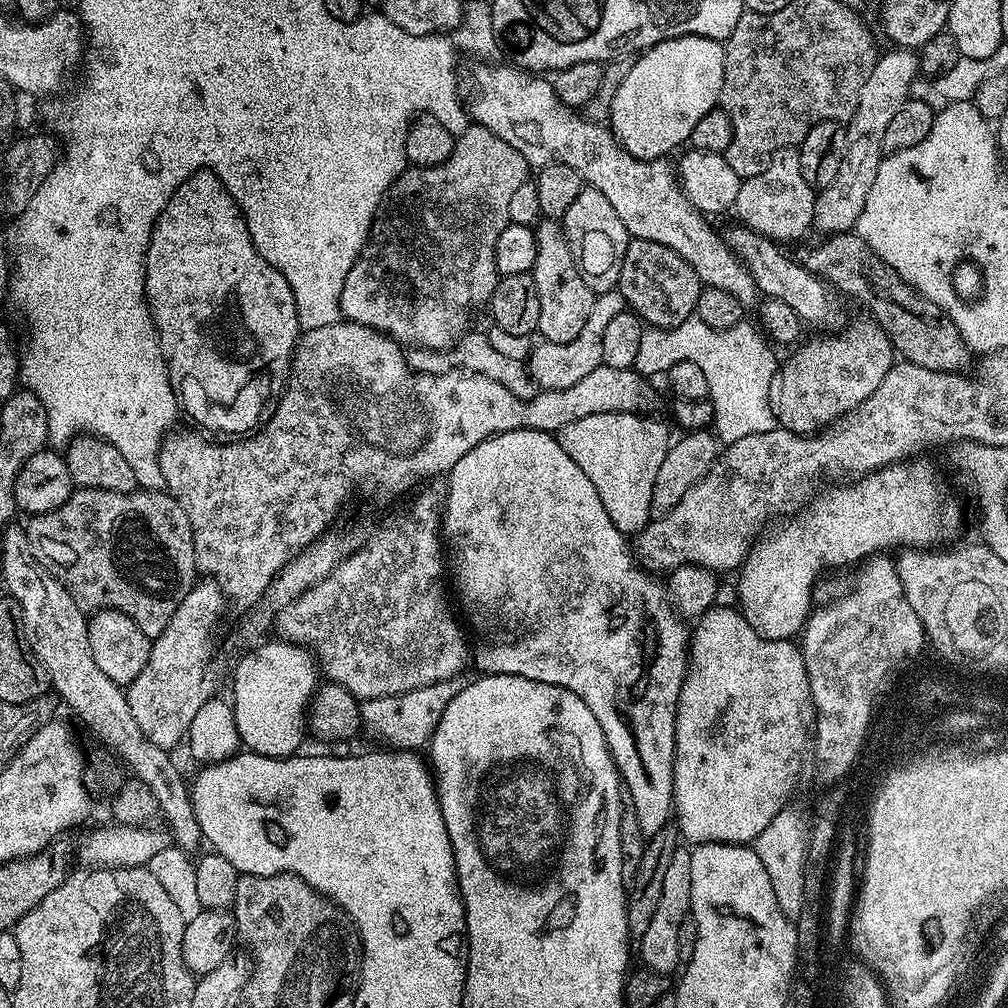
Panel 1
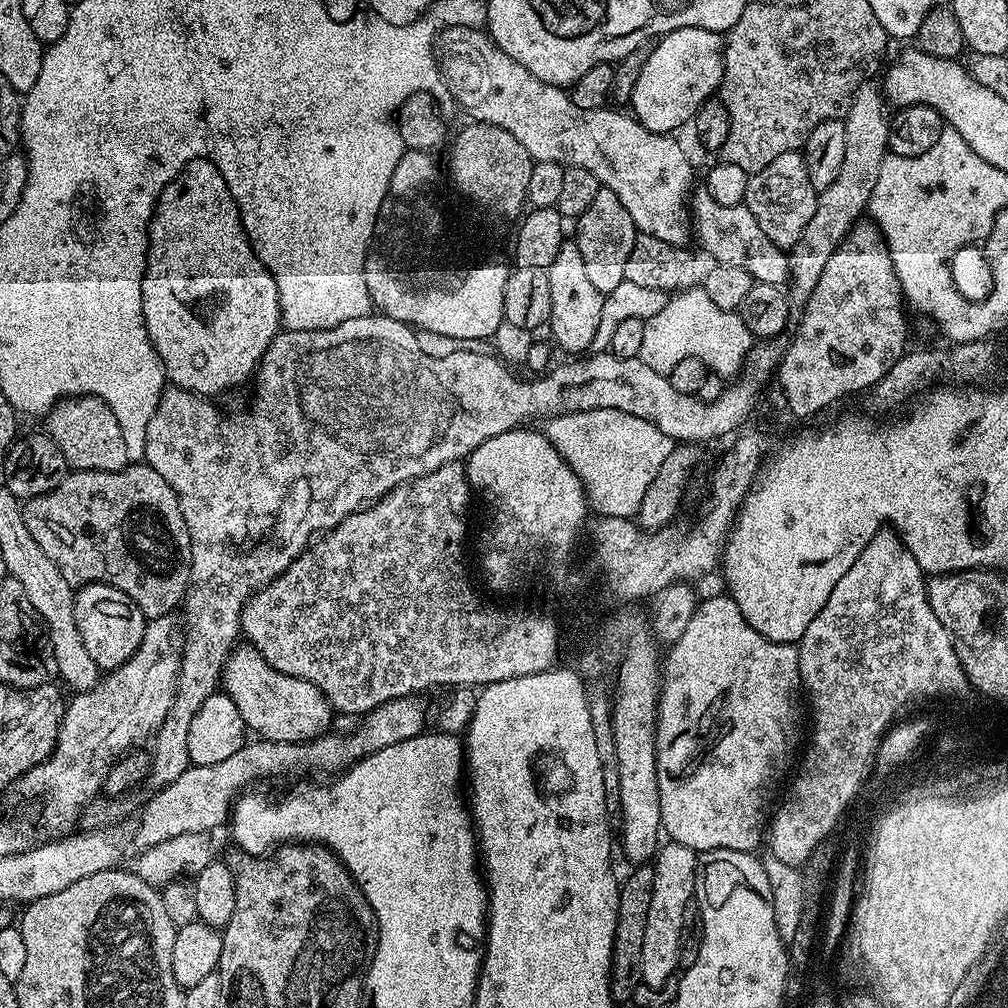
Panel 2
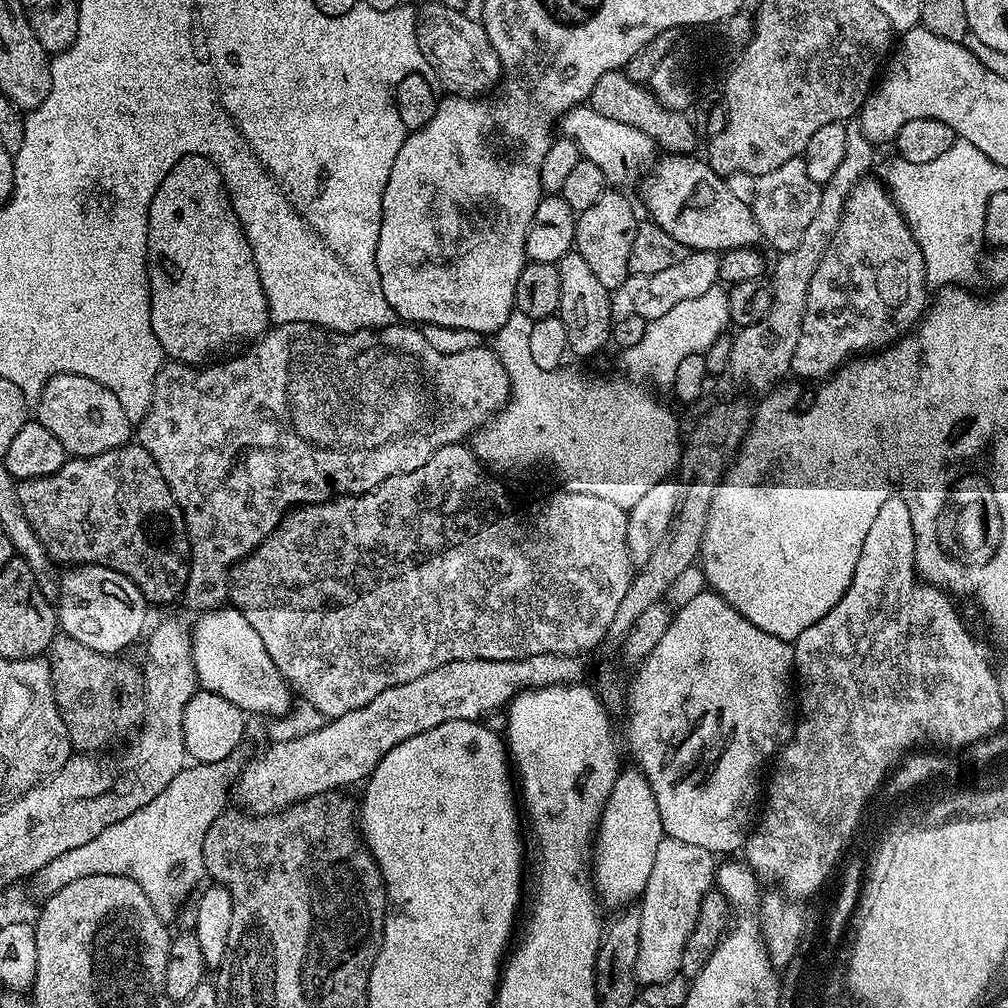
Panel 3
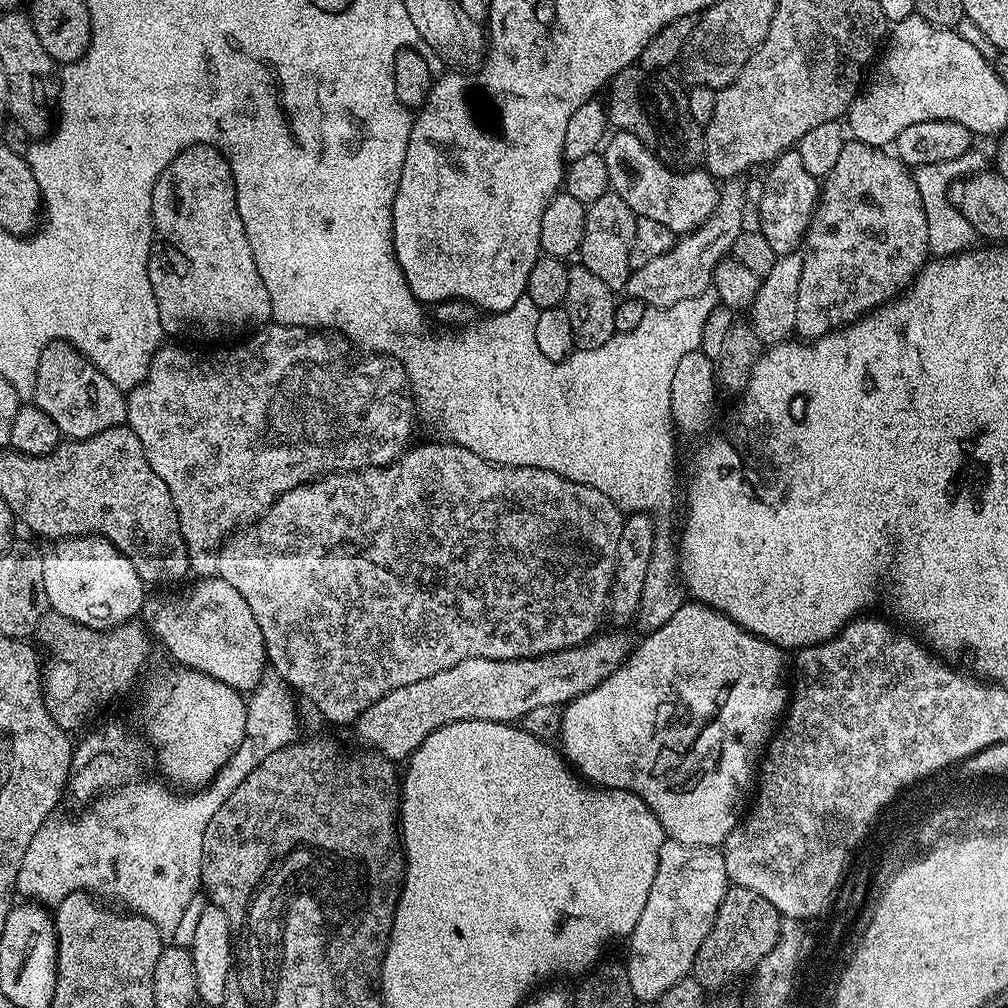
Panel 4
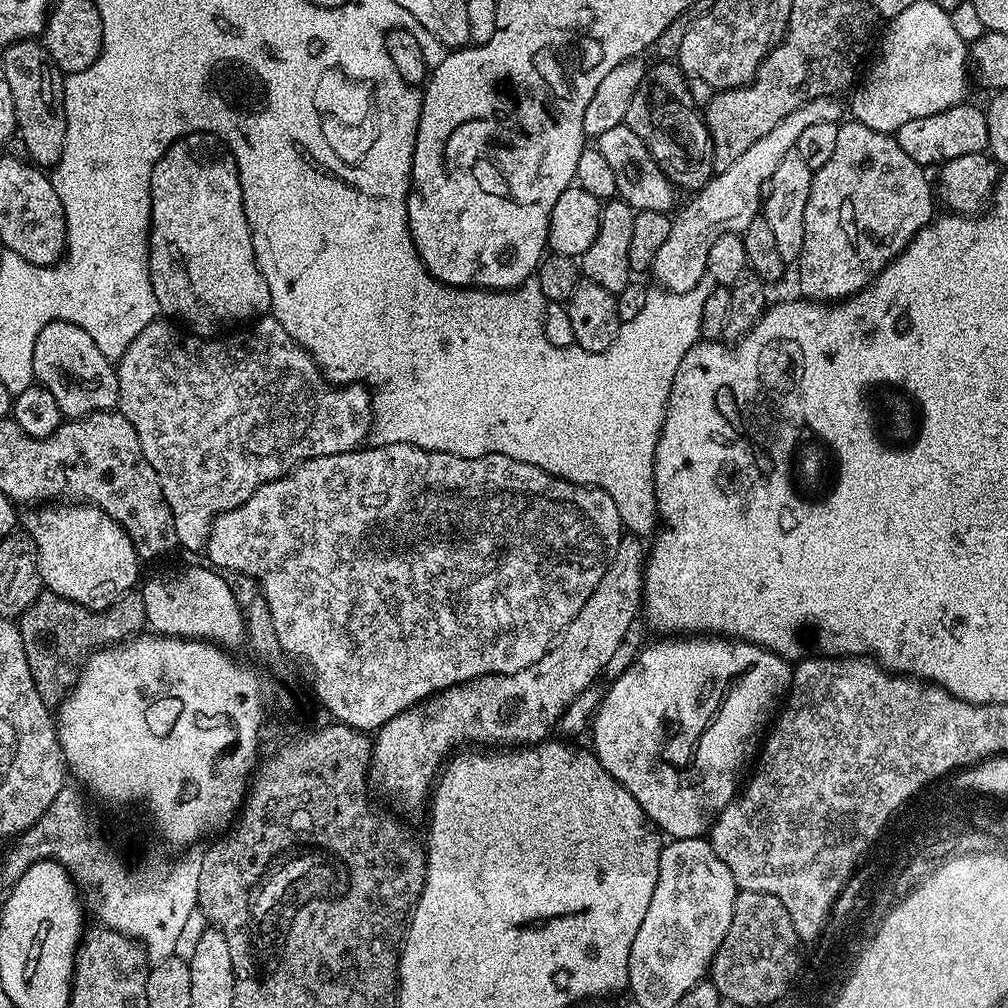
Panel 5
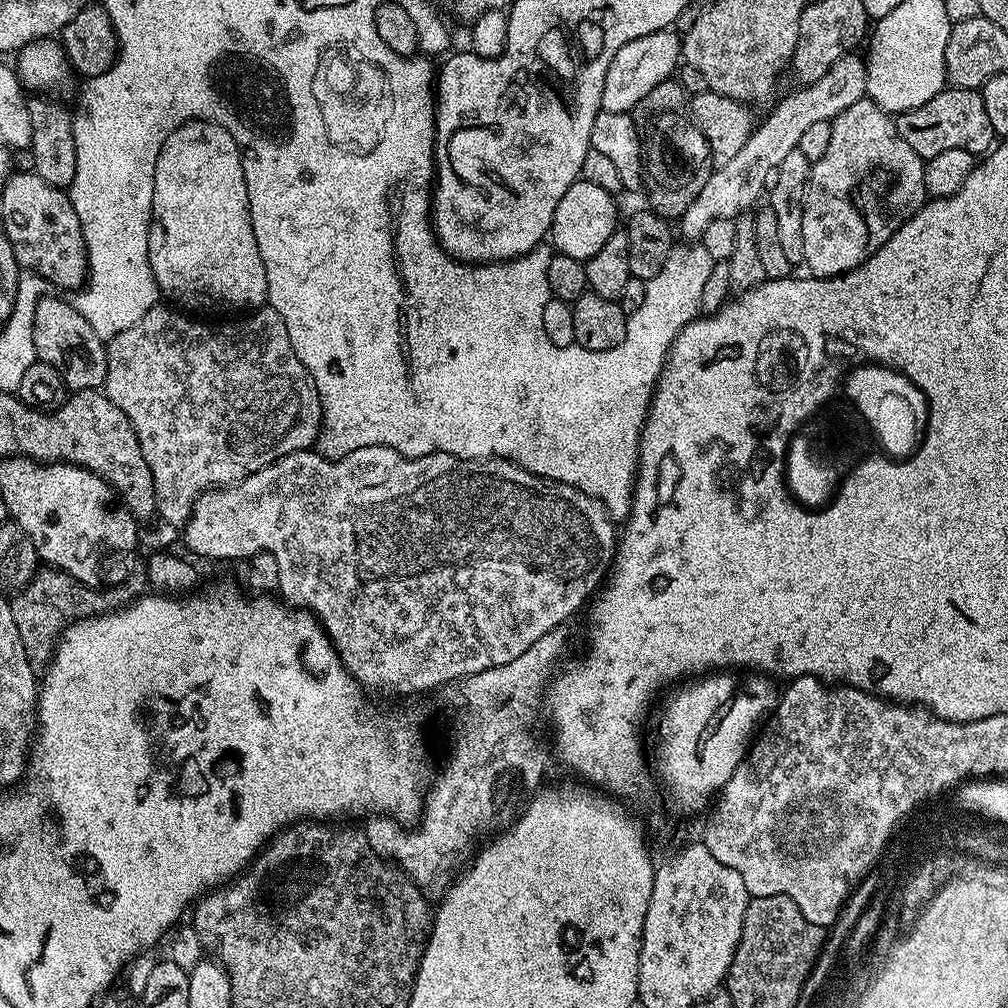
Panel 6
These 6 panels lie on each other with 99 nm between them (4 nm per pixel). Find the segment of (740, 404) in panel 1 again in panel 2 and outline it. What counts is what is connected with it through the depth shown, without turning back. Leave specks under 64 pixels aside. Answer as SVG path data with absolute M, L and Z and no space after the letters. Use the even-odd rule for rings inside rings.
M693 286L683 289L669 299L666 306L654 318L644 321L646 326L646 338L644 339L644 351L642 359L646 366L651 366L653 370L658 370L665 374L674 370L682 358L698 358L705 369L717 372L720 376L732 378L743 369L748 352L754 346L754 337L750 330L742 322L739 311L727 312L718 306L714 306L714 301L710 294L706 294L703 286Z

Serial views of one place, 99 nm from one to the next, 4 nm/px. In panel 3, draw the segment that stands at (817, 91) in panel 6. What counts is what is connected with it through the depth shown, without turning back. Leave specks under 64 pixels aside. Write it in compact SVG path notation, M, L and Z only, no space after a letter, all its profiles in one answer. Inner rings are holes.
M689 251L682 262L670 266L658 274L649 276L630 274L622 286L613 289L611 310L615 319L622 317L638 317L649 321L662 318L678 302L686 302L698 298L698 294L706 294L706 290L717 287L720 280L720 257L714 252Z

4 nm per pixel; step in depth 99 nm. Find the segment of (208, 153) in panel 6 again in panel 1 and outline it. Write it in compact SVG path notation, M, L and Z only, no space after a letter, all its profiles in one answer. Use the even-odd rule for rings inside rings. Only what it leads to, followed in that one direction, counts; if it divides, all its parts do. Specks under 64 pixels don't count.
M201 170L190 178L186 178L186 182L177 186L164 209L160 211L160 216L156 220L155 226L152 227L152 237L148 243L148 263L144 265L144 295L148 297L148 308L152 311L152 321L160 343L160 357L168 368L168 377L172 388L176 391L176 398L183 415L185 412L197 424L193 425L205 433L225 432L225 437L228 438L240 438L251 433L261 423L262 417L273 399L272 387L276 383L279 385L289 371L292 352L296 349L296 342L300 339L302 329L298 322L296 303L294 294L290 290L290 282L286 282L286 278L282 278L282 274L278 270L274 270L274 266L270 266L270 262L266 262L266 258L262 258L258 254L240 208L226 190L226 186L222 186L222 182L214 173Z

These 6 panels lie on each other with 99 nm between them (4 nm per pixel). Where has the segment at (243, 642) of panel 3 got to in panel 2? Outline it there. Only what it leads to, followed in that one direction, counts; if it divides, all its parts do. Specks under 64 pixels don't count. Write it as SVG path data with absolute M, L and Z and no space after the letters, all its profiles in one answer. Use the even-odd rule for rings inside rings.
M251 646L233 648L224 663L222 688L228 697L238 706L242 714L245 729L262 740L273 740L279 744L305 744L325 735L332 724L334 709L332 703L314 686L302 678L294 678L274 670L262 658L260 651Z

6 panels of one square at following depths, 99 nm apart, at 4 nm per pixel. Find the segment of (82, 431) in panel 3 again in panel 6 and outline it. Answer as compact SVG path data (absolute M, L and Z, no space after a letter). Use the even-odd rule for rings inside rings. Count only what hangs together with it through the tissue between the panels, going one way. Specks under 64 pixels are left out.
M46 294L38 302L32 323L32 350L36 353L37 360L58 370L65 389L73 393L103 389L108 357L105 341L94 334L90 322L86 322L86 318L78 314L75 303L68 301L67 304L60 296L63 295Z

